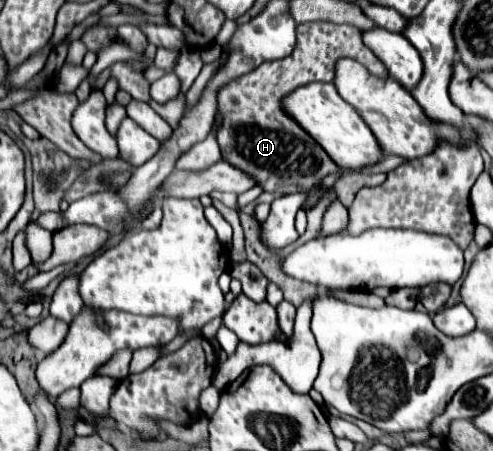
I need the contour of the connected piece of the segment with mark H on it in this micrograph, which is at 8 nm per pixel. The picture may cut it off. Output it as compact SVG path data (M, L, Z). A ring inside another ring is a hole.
M329 21L301 23L301 25L297 25L297 43L295 43L295 49L289 57L275 59L275 61L265 61L257 69L225 83L217 93L217 115L221 117L221 125L217 127L217 143L221 147L223 161L227 161L229 165L247 173L255 181L255 185L259 185L267 193L275 193L275 195L305 193L307 199L301 207L303 211L311 209L329 191L335 193L335 197L345 207L349 207L359 189L371 187L371 185L381 185L387 177L385 173L369 173L369 171L359 173L359 171L351 171L351 169L341 169L339 165L335 165L331 161L331 157L321 149L321 145L317 145L317 141L313 141L313 137L309 137L309 133L305 133L305 129L301 129L301 125L293 117L289 117L283 109L283 97L293 93L297 87L309 85L313 81L321 81L321 83L333 81L335 65L337 65L339 59L349 57L349 59L359 61L357 29L359 27L353 27L353 25L347 25L347 23L337 25L337 23L329 23ZM331 173L341 173L341 177L333 183L333 187L323 187L323 179Z

